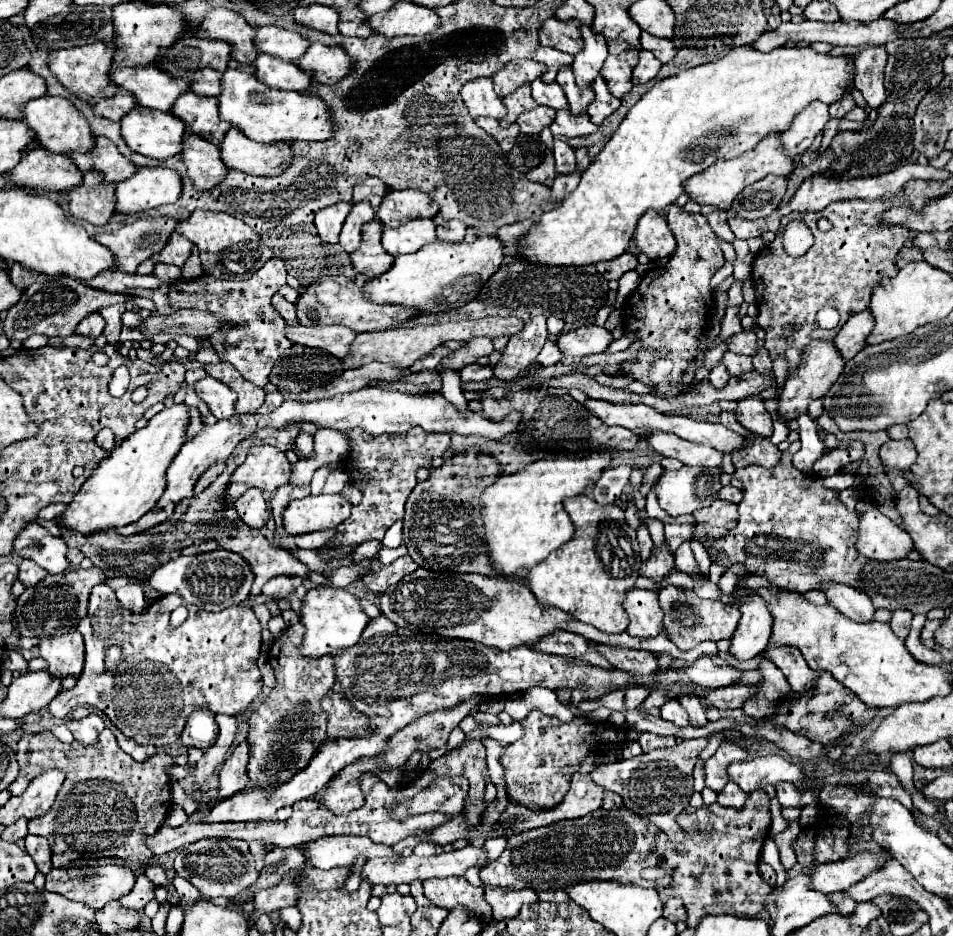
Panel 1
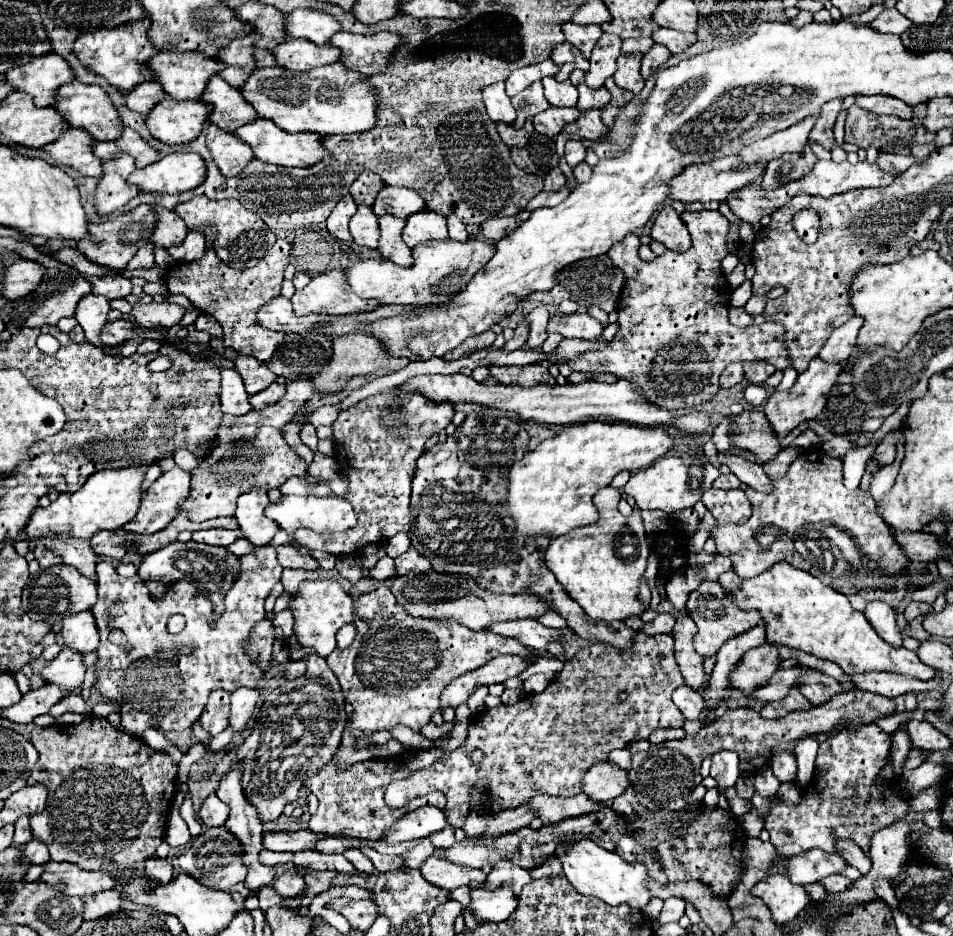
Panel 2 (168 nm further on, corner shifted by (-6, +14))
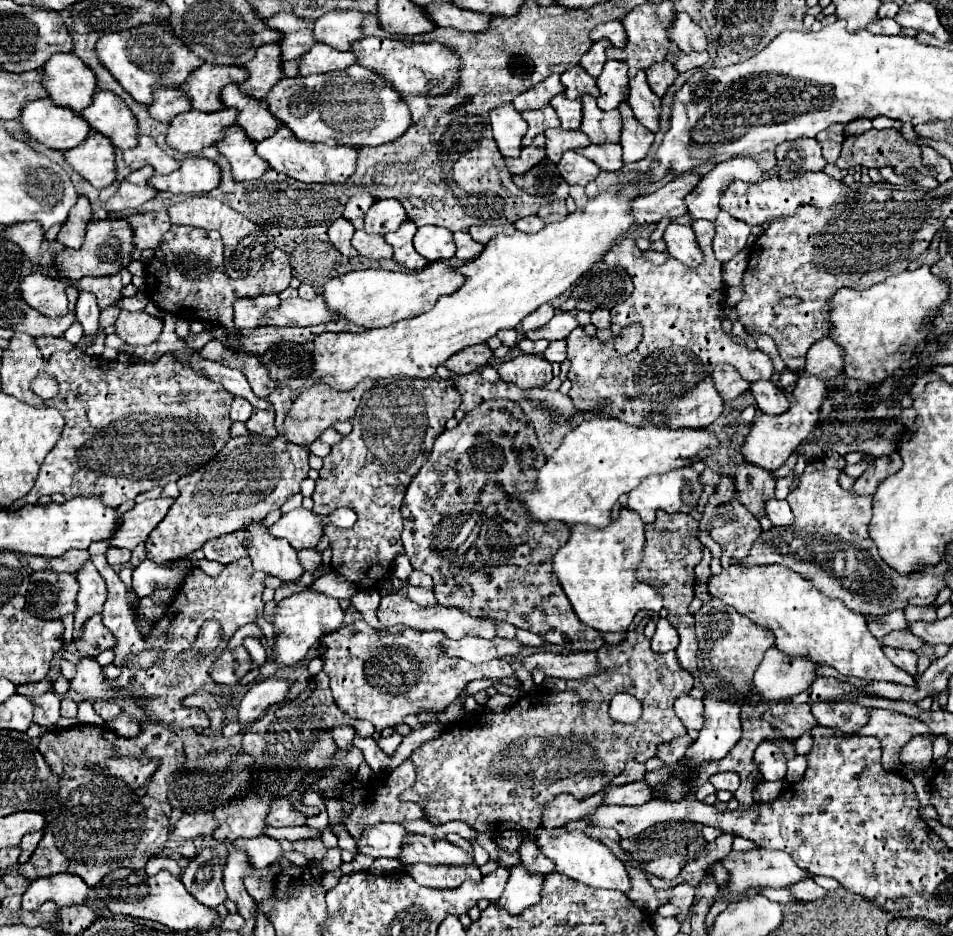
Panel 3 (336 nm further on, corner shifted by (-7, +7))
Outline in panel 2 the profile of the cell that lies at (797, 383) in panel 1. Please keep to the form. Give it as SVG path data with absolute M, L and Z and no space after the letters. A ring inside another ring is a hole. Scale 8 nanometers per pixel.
M813 358L811 364L809 364L809 368L803 374L797 376L793 388L767 398L767 404L763 406L763 414L767 416L767 422L771 424L773 432L779 436L779 440L783 440L801 422L813 420L813 418L817 418L821 414L821 410L825 408L827 396L831 392L831 386L835 384L839 372L841 372L839 364L827 364L821 358Z

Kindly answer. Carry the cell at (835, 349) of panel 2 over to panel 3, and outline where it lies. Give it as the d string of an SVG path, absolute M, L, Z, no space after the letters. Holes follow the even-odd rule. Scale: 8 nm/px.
M830 337L814 343L806 355L804 375L818 375L822 379L838 377L844 371L844 349Z

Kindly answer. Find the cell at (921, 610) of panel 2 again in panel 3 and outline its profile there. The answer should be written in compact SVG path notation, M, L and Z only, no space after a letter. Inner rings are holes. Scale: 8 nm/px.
M906 607L906 621L914 623L914 621L936 621L936 611L930 607Z

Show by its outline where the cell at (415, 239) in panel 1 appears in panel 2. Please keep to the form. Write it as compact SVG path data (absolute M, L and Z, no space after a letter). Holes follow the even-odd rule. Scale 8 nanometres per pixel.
M421 210L407 218L407 226L403 230L403 240L409 248L419 244L427 244L431 240L447 240L447 222L441 214L429 214Z

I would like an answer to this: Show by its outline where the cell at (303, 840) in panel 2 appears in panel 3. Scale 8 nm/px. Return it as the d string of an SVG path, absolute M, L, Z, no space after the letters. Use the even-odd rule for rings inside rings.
M266 835L248 839L248 841L236 841L236 845L240 849L246 849L250 863L258 869L270 867L274 861L278 861L282 857L280 841L276 841L272 837L266 837Z

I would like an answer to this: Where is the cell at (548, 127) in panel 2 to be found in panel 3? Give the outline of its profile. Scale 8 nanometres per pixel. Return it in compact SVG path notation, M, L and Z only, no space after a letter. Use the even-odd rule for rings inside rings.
M556 127L556 129L546 129L544 135L546 135L546 155L548 155L548 159L554 161L554 163L560 161L560 157L562 157L564 151L580 149L580 147L590 145L588 135L582 133L580 129L568 131L568 129Z

